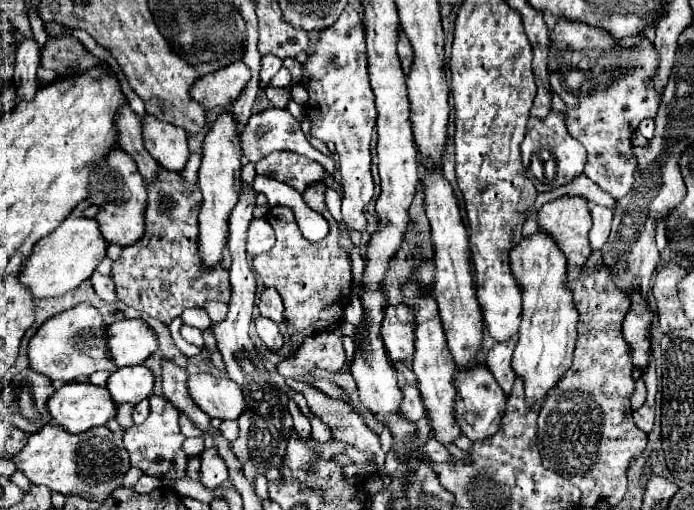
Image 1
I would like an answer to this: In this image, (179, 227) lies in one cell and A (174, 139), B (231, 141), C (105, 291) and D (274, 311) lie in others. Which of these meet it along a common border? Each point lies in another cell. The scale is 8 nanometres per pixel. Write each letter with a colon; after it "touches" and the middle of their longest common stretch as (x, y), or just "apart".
A: touches (168, 169)
B: touches (198, 231)
C: touches (115, 286)
D: apart

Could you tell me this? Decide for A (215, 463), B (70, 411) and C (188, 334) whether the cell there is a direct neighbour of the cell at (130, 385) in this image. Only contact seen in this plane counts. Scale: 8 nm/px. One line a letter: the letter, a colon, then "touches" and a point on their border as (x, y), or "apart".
A: apart
B: touches (110, 396)
C: apart

